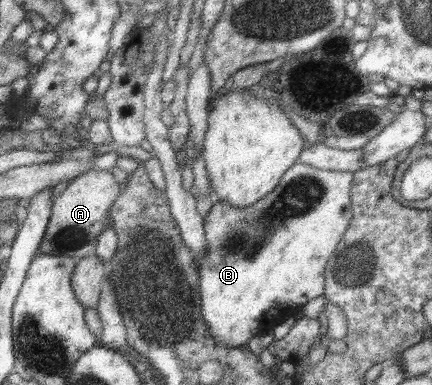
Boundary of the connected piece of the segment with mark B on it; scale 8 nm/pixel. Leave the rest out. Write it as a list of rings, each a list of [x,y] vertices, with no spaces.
[[[300,162],[293,163],[283,174],[281,180],[271,193],[265,194],[261,200],[257,200],[255,204],[245,207],[231,206],[229,202],[221,202],[218,200],[204,214],[203,236],[204,236],[204,253],[200,257],[195,257],[196,273],[198,274],[198,297],[200,300],[200,316],[204,324],[209,329],[211,338],[215,340],[215,344],[226,346],[227,348],[246,347],[250,338],[259,333],[269,335],[270,329],[285,318],[288,314],[303,307],[311,298],[315,298],[322,294],[324,289],[324,270],[325,263],[329,260],[329,256],[333,256],[337,248],[337,242],[343,238],[343,233],[347,230],[349,221],[352,217],[351,200],[349,190],[352,186],[351,171],[334,171],[315,168],[308,164]]]

